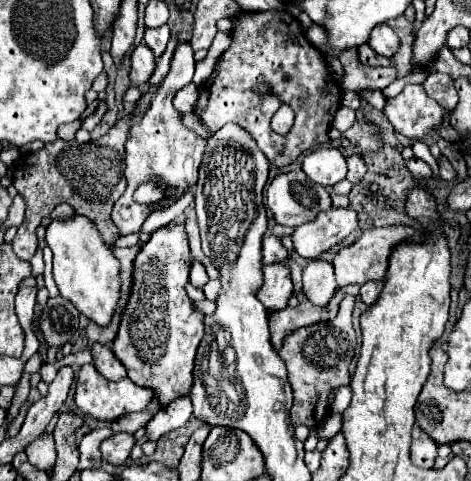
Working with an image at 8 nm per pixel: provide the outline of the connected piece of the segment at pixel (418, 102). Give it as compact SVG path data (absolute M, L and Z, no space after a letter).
M405 86L403 92L395 98L389 98L383 114L395 128L395 132L411 138L411 140L425 140L427 136L435 134L443 108L433 100L423 86Z

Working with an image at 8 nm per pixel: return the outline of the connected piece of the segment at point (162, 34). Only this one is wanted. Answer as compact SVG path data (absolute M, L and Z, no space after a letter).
M161 26L161 28L155 28L155 30L145 30L145 44L153 50L155 58L159 58L165 48L167 48L167 42L171 40L171 32L167 26Z

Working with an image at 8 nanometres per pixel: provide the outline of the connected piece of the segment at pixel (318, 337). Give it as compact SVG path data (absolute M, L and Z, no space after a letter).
M345 296L341 302L339 314L331 322L311 324L309 328L299 328L293 334L293 342L285 342L283 346L283 362L287 364L289 384L293 388L293 408L289 412L289 420L293 426L319 426L327 418L327 396L333 388L345 386L351 380L349 362L355 354L355 330L351 324L355 298Z

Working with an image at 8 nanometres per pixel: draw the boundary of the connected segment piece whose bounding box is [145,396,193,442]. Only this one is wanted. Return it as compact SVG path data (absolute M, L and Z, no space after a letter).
M183 396L175 402L171 402L167 408L159 410L145 426L145 438L151 440L151 442L157 442L163 434L175 430L175 428L181 428L187 424L187 420L191 418L191 400L189 396Z

